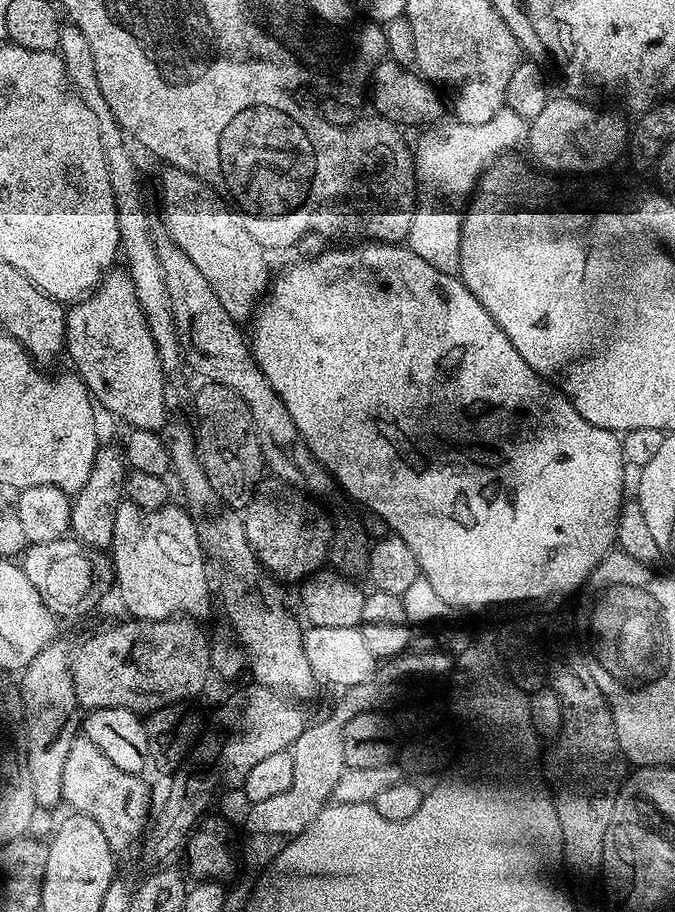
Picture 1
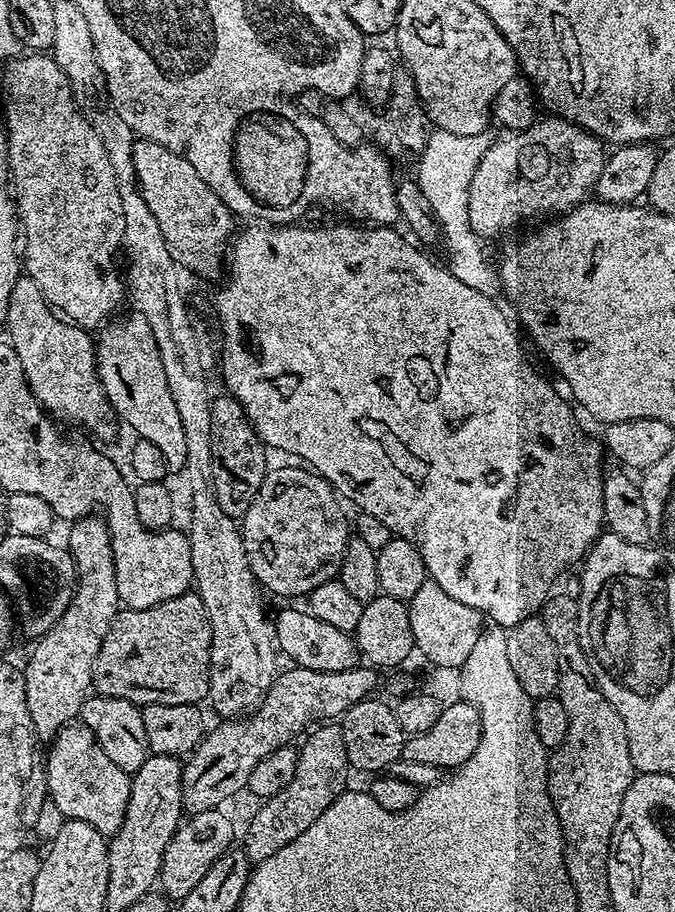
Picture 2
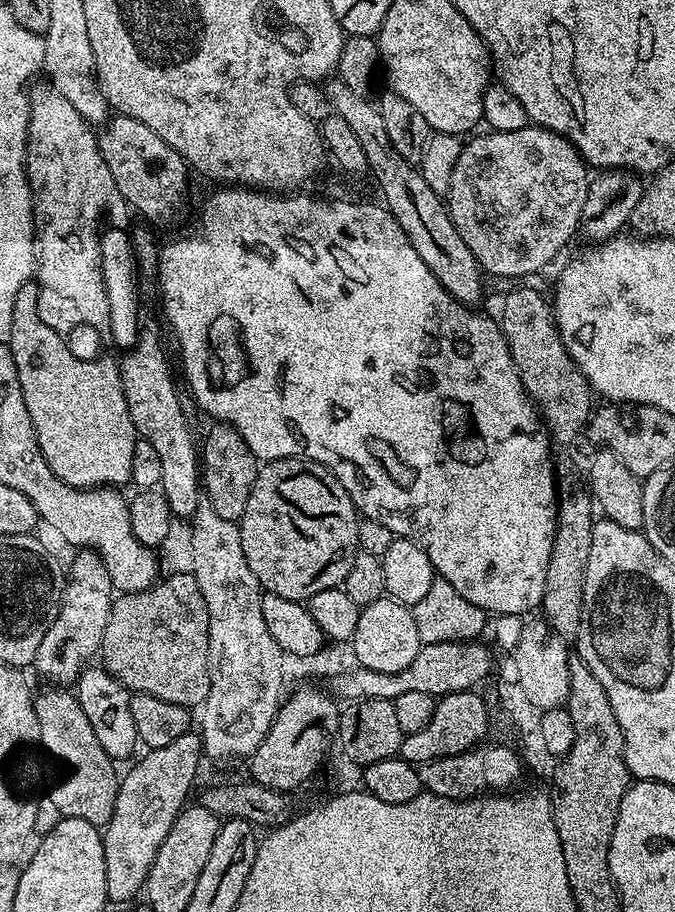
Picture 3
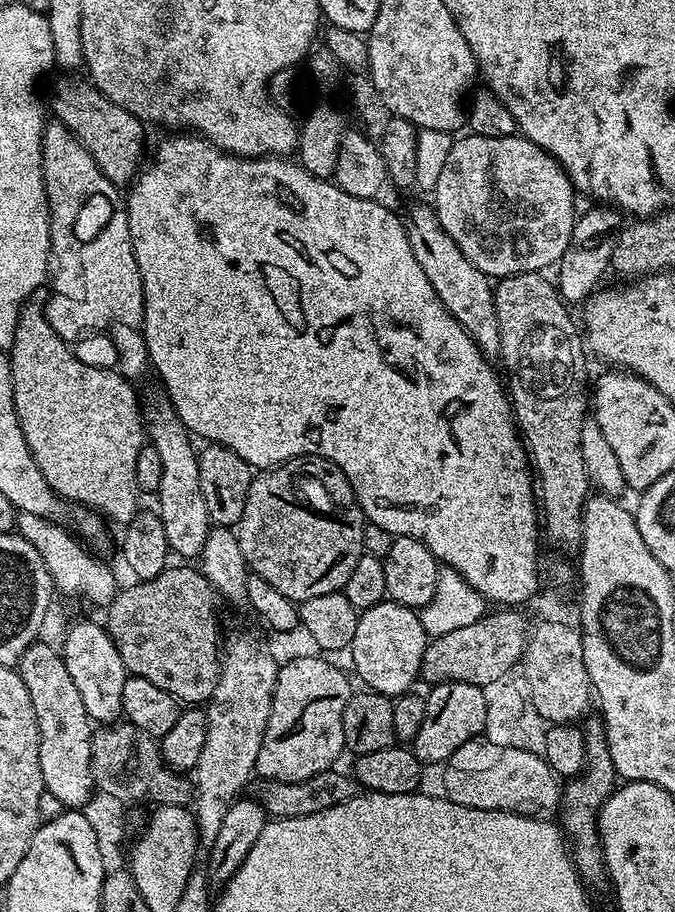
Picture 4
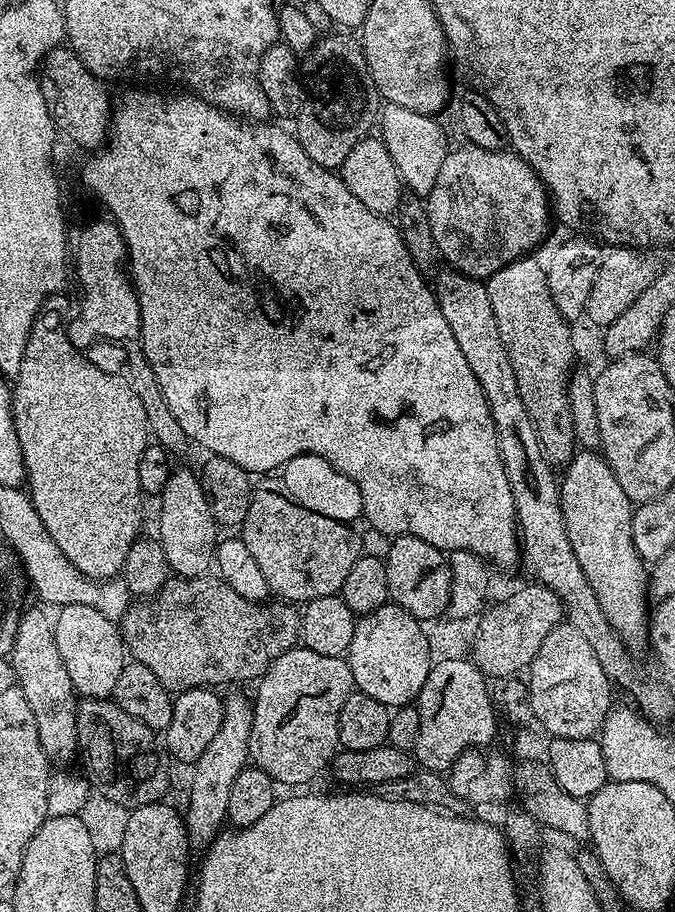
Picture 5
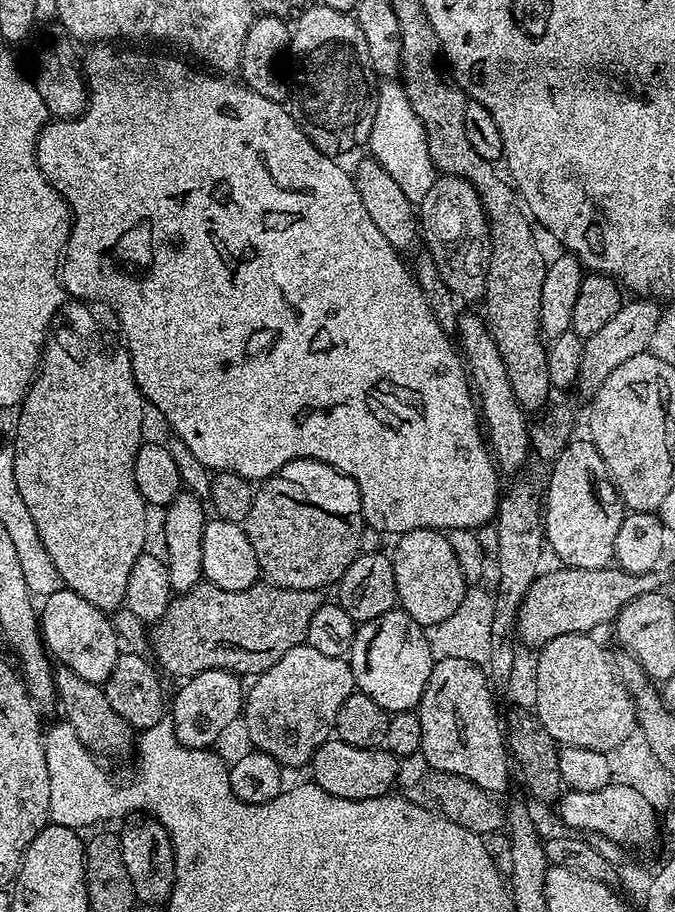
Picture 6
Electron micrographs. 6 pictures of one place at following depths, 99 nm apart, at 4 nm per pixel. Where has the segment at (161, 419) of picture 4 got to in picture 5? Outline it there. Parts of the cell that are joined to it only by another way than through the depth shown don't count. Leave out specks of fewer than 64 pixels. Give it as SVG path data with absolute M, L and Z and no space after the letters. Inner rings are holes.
M177 467L166 478L166 486L158 494L160 500L160 533L158 539L166 554L169 569L177 577L193 580L195 576L209 575L216 559L218 525L210 506L206 506L206 494L202 494L199 475L188 468Z

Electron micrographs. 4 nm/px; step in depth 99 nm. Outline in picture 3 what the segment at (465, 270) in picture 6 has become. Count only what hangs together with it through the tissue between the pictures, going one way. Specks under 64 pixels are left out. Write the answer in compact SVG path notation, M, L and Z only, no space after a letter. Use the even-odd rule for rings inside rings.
M529 126L513 132L488 130L485 133L485 136L473 135L471 137L473 140L469 144L467 141L461 147L460 157L450 174L446 193L448 213L454 226L458 226L458 234L462 234L462 242L466 242L466 246L470 246L470 254L474 254L474 258L487 275L489 272L492 276L528 276L531 272L540 272L571 242L572 235L577 235L582 218L582 206L586 206L586 194L590 183L589 165L585 164L584 159L580 157L580 151L565 136L551 132L548 128Z

